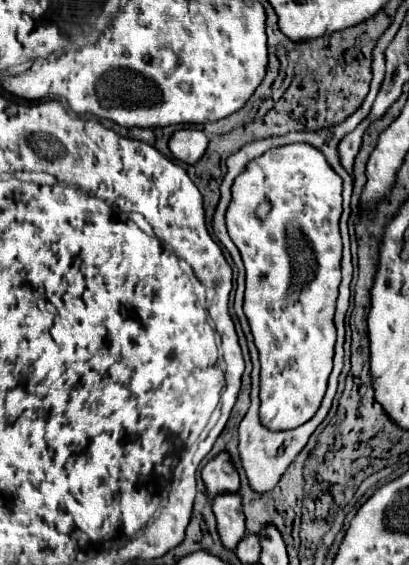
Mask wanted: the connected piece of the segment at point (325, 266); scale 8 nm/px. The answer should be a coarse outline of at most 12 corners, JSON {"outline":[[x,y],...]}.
{"outline":[[308,143],[234,179],[260,423],[332,371],[342,179]]}

